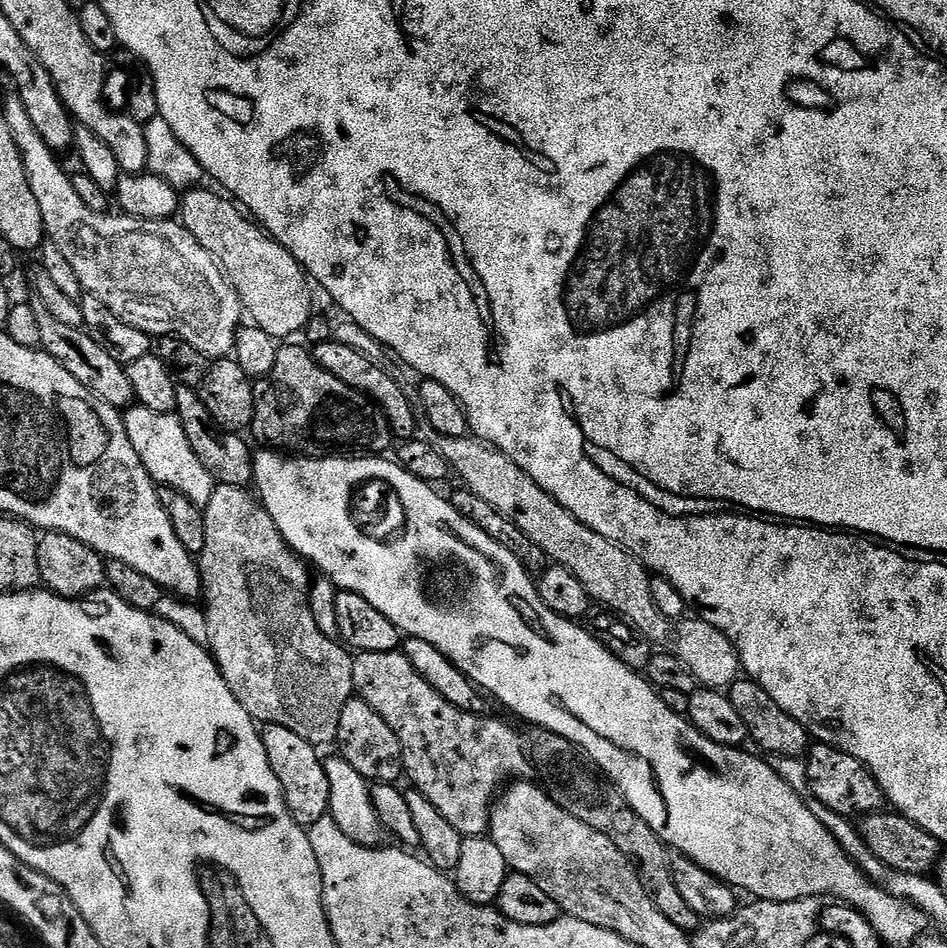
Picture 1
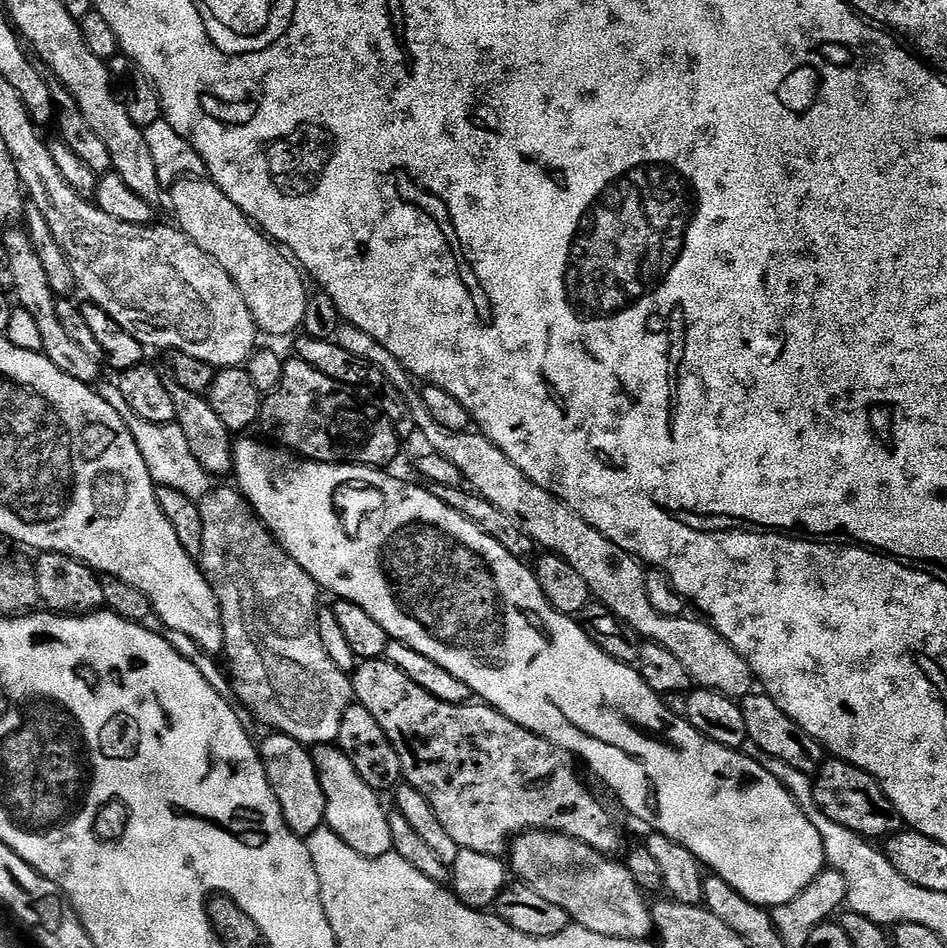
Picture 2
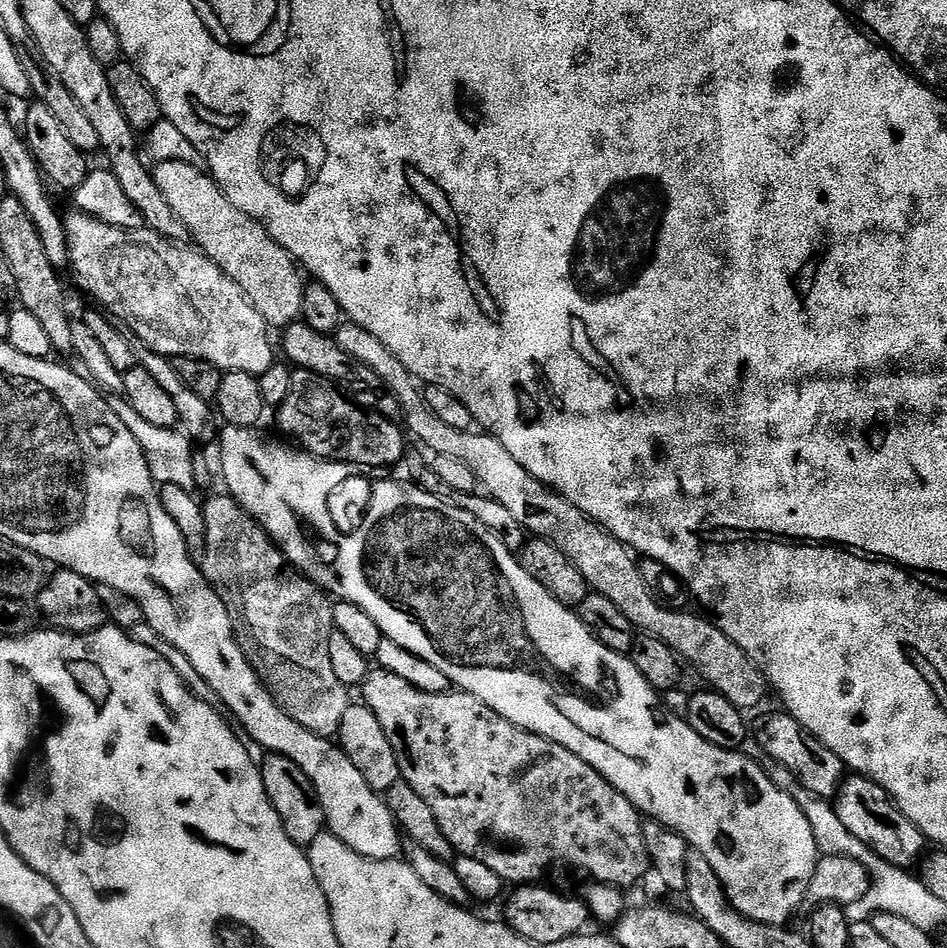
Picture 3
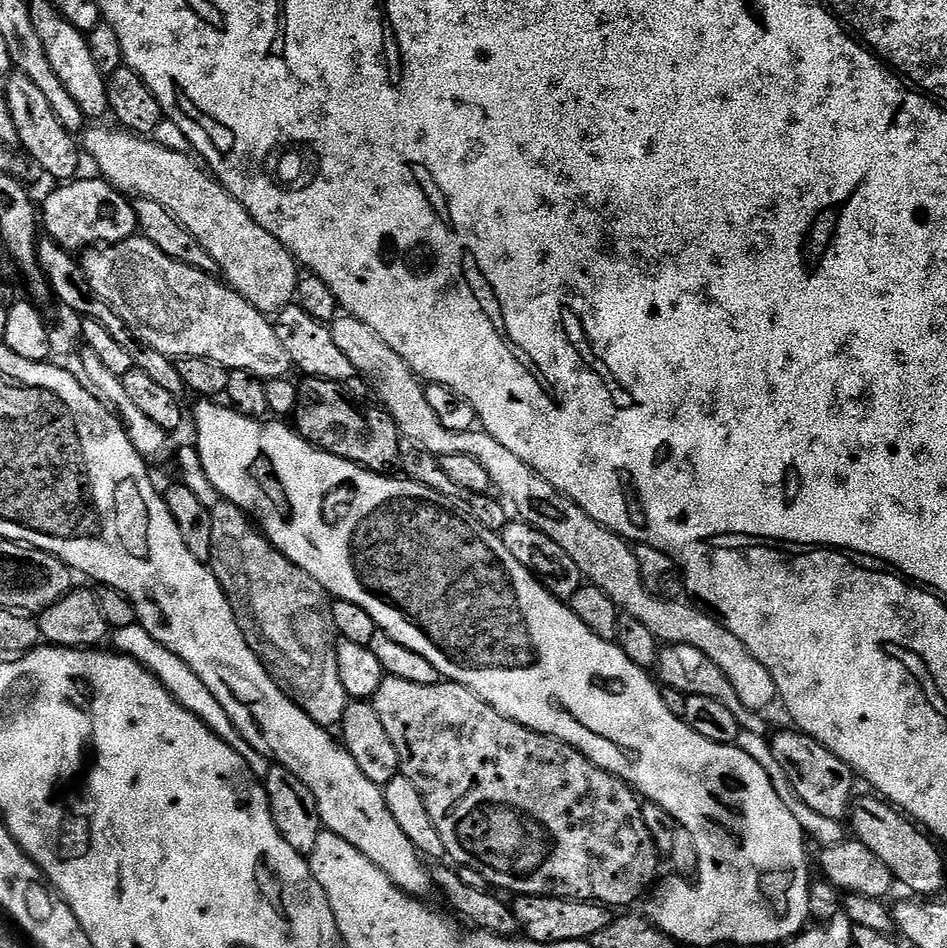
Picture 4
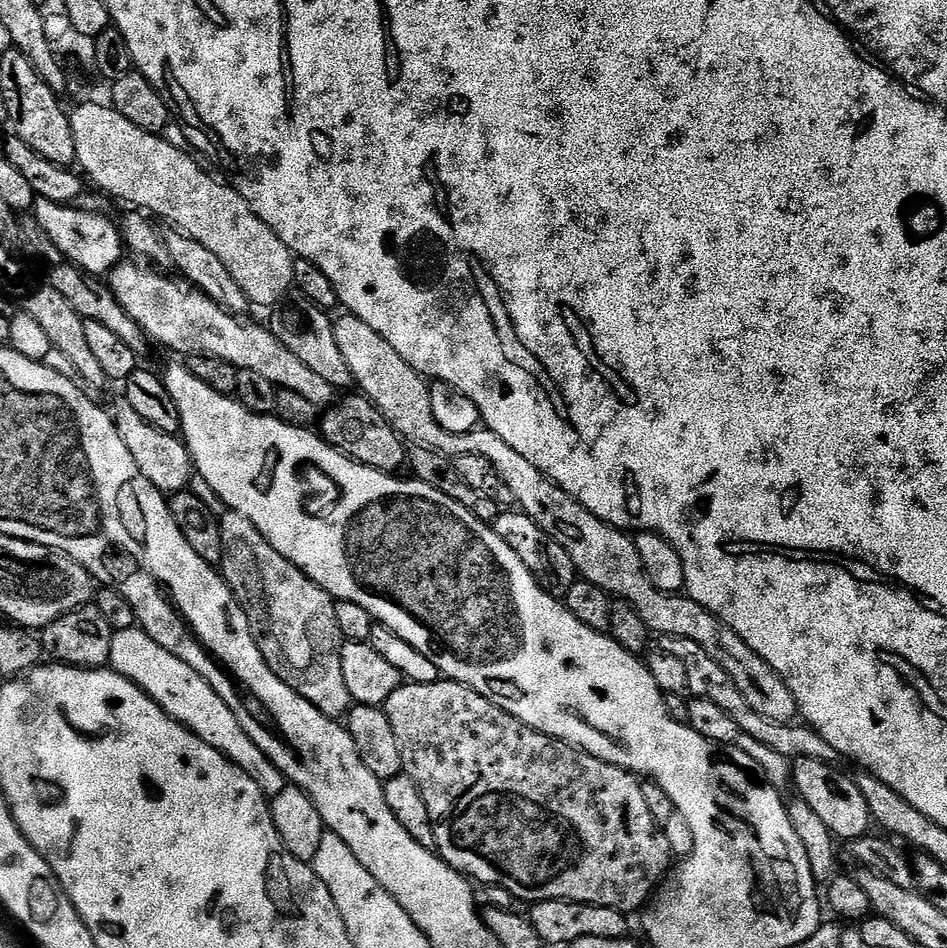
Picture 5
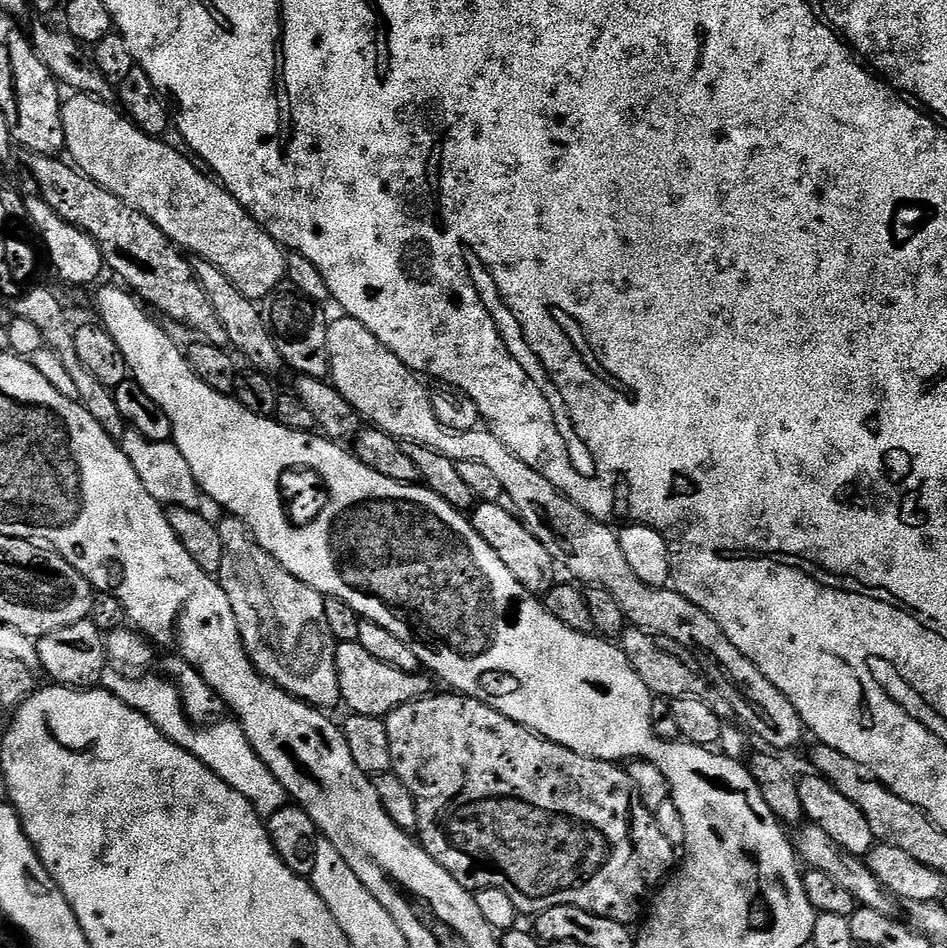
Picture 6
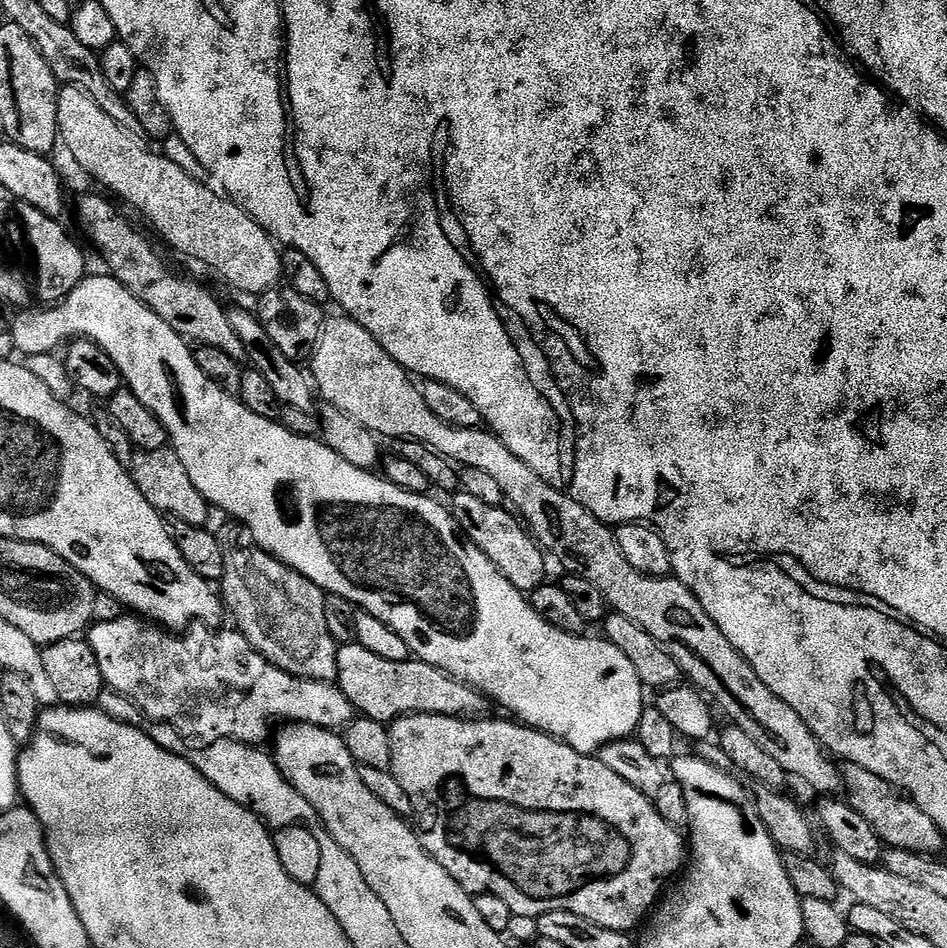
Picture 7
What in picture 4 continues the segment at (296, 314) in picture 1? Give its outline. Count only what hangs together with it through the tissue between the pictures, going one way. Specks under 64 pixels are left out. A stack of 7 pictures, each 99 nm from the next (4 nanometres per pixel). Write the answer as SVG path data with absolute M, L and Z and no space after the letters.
M98 124L89 127L82 136L82 148L83 151L88 155L88 153L94 158L101 174L101 177L109 184L114 185L120 191L130 194L134 191L135 195L142 197L143 199L148 199L152 201L158 201L172 216L178 218L179 222L188 232L194 234L194 238L200 245L204 246L207 251L210 252L210 258L214 258L214 262L218 262L220 267L219 275L223 277L225 281L230 285L233 292L238 293L242 298L246 298L246 302L253 304L258 311L265 314L275 314L283 310L287 304L293 303L296 294L296 282L298 279L298 265L296 260L290 253L286 250L286 246L282 246L280 242L269 231L263 230L262 226L255 222L253 216L249 214L244 206L238 202L232 195L225 191L221 187L218 180L212 177L191 155L182 154L178 152L172 152L162 145L158 145L155 141L137 136L135 133L127 132L116 126L111 126L112 128L104 127L104 124Z

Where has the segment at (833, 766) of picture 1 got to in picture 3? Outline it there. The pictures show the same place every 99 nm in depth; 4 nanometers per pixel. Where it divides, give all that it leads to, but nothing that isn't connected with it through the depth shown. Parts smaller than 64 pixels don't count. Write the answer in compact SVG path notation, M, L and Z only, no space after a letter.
M855 774L845 775L831 805L838 814L838 819L842 821L842 826L846 826L846 830L850 830L850 834L854 834L858 842L862 842L871 852L878 854L878 858L890 862L890 866L908 870L925 855L926 841L923 834L873 780Z

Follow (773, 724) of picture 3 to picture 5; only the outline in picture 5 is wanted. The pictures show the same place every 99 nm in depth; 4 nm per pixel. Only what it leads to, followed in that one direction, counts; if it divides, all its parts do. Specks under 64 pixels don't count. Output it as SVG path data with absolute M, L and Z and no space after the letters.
M798 758L791 761L791 787L796 787L795 795L822 818L823 824L831 830L837 841L855 842L869 831L870 817L866 798L862 798L862 790L858 790L855 779L840 769L836 764L818 762L812 758Z

